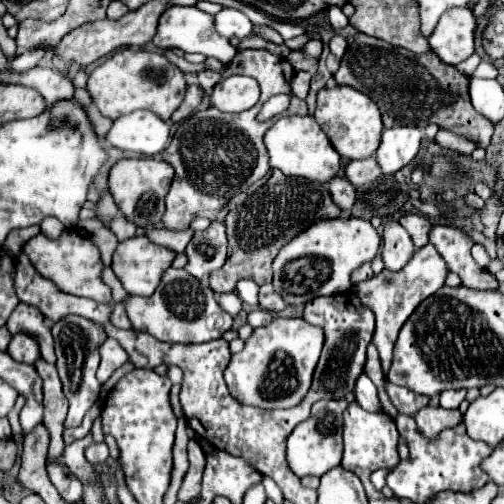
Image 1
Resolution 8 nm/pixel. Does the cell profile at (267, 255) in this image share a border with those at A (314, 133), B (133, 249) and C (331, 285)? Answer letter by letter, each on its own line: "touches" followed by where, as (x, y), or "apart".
A: touches (299, 176)
B: apart
C: touches (294, 237)

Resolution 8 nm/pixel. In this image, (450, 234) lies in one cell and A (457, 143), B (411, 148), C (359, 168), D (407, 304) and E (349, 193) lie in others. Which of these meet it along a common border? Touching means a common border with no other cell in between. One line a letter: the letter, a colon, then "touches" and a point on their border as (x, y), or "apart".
A: apart
B: apart
C: apart
D: touches (440, 255)
E: apart

